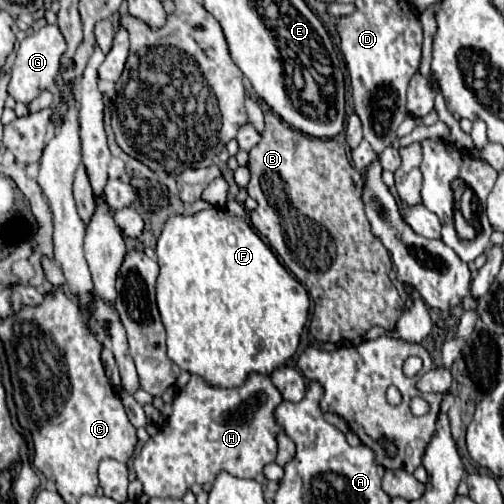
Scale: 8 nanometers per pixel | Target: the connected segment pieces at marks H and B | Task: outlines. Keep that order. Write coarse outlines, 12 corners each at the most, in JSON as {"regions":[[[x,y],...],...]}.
{"regions":[[[269,375],[201,377],[133,457],[149,497],[261,477],[283,397]],[[265,113],[251,223],[309,333],[395,327],[391,257],[335,139]]]}

